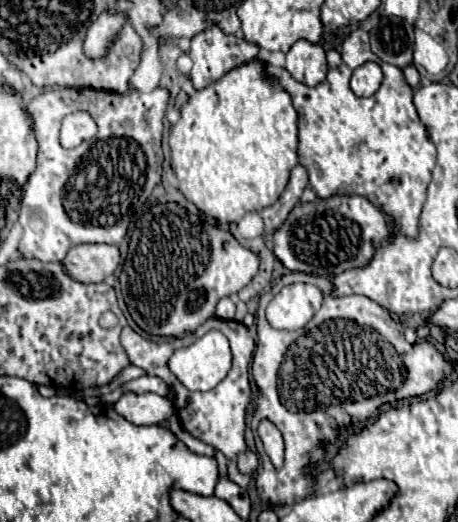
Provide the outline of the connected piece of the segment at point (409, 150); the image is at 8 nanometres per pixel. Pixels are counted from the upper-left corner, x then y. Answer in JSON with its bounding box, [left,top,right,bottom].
[273,28,435,238]

